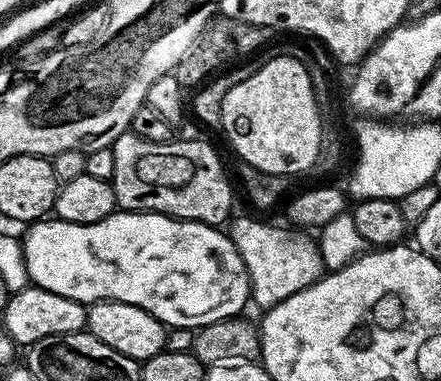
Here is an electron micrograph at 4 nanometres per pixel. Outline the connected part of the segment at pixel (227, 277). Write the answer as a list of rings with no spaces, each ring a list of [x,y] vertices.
[[[116,210],[108,218],[91,224],[77,224],[57,218],[43,218],[31,223],[26,236],[21,237],[22,254],[26,263],[26,270],[30,275],[30,284],[36,288],[43,288],[52,294],[60,294],[64,298],[79,300],[81,304],[91,305],[100,300],[115,300],[132,306],[140,306],[140,310],[148,310],[160,323],[170,328],[193,328],[195,330],[208,326],[212,322],[220,322],[229,316],[237,316],[243,311],[246,300],[251,299],[250,279],[246,273],[244,262],[236,250],[236,246],[230,241],[225,231],[219,230],[212,224],[201,224],[199,220],[176,220],[172,216],[161,216],[158,212],[128,212]]]

